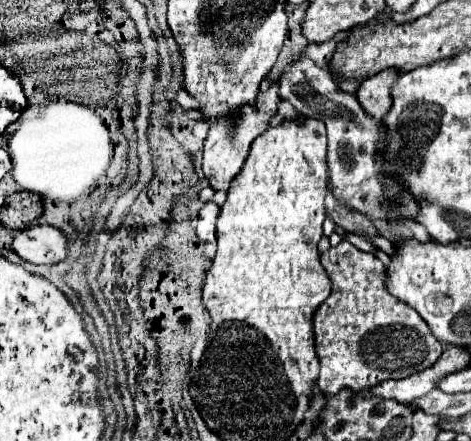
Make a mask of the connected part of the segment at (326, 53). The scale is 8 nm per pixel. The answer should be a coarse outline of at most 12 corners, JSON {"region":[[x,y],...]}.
{"region":[[347,32],[323,44],[309,44],[303,56],[325,68],[335,54],[337,42],[347,38]]}

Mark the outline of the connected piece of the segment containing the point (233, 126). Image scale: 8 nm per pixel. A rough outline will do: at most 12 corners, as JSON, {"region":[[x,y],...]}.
{"region":[[275,82],[257,108],[211,124],[203,174],[227,192],[281,102]]}

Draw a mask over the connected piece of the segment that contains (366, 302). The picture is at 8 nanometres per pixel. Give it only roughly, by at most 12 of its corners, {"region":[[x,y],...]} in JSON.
{"region":[[351,242],[321,252],[317,388],[367,392],[445,346]]}

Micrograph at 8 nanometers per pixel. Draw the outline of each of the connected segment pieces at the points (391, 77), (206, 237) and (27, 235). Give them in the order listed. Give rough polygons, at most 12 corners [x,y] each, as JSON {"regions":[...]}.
{"regions":[[[385,70],[361,82],[361,108],[381,120],[391,108],[391,88],[399,78]],[[205,202],[197,216],[195,234],[201,242],[215,242],[219,206]],[[53,226],[13,234],[11,250],[31,264],[57,264],[67,238]]]}

